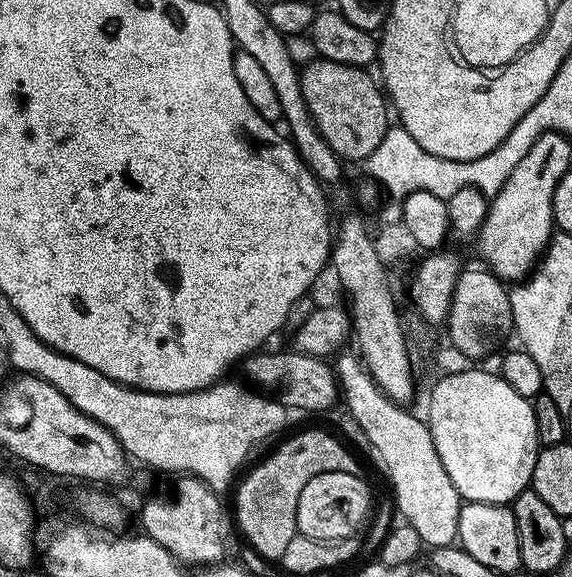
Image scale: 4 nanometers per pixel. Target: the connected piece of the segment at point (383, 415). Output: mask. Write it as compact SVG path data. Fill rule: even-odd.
M339 354L336 376L340 388L341 402L346 402L345 410L356 419L370 442L369 450L382 462L382 471L390 478L398 511L407 524L419 534L427 548L449 547L458 537L458 518L464 502L458 494L452 477L436 453L432 433L425 422L422 423L410 409L393 403L376 385L368 369L357 354Z

